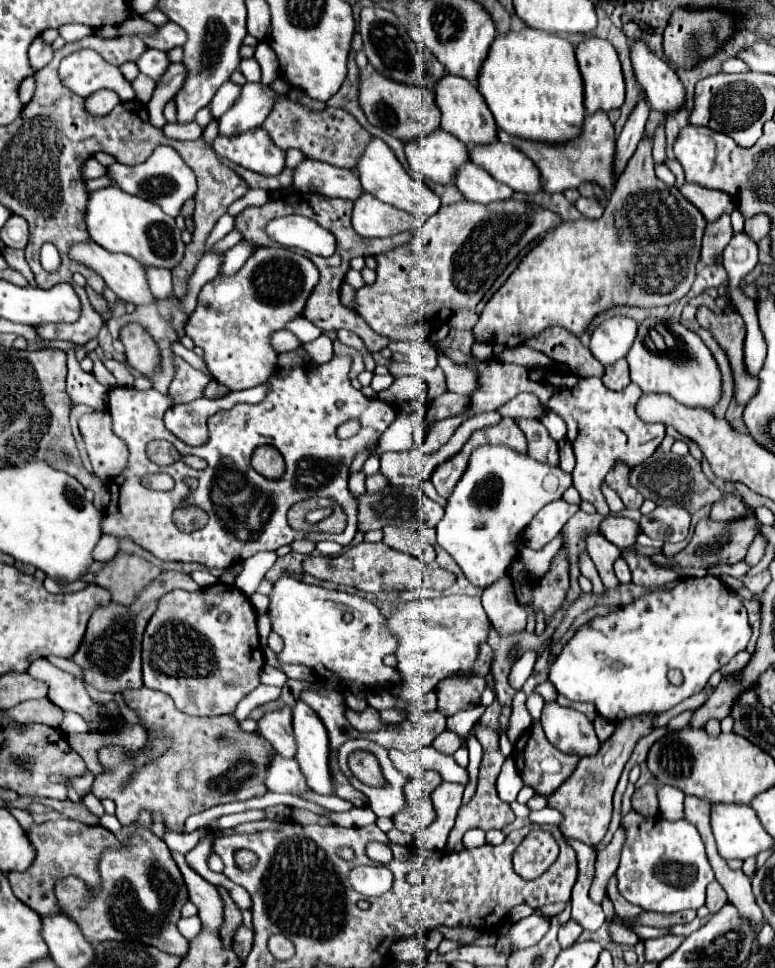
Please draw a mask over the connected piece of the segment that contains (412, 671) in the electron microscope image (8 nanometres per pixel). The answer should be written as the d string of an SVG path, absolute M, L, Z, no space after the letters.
M447 595L437 599L401 603L393 609L393 615L385 619L385 625L399 639L395 657L397 671L405 681L401 697L413 699L413 695L423 697L425 693L433 691L435 685L451 673L473 665L479 643L487 639L489 617L479 597Z

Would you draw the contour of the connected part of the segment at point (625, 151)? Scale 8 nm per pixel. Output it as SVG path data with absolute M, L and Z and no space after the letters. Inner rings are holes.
M641 97L639 105L637 105L635 111L631 113L631 117L627 119L627 123L625 123L625 127L623 127L623 133L621 133L619 139L617 139L617 147L615 147L615 167L613 167L615 179L623 173L629 157L635 153L637 143L639 143L641 137L643 137L643 127L645 127L647 115L649 115L649 105L647 105L645 97Z

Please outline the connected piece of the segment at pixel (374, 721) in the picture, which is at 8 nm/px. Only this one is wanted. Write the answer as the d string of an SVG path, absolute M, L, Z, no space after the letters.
M347 707L345 717L357 731L375 731L375 729L387 727L379 721L379 711L375 711L373 707L367 707L363 711L353 711L353 709Z

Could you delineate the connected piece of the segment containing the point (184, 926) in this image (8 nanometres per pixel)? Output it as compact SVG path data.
M197 915L195 917L181 917L177 927L185 939L193 939L201 931L201 921Z

